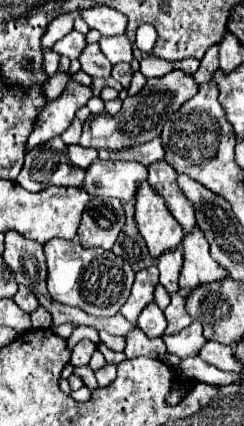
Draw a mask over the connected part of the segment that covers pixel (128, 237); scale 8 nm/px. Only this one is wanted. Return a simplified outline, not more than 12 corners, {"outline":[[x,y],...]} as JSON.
{"outline":[[124,202],[126,224],[112,248],[136,272],[152,256],[134,222],[134,202]]}

